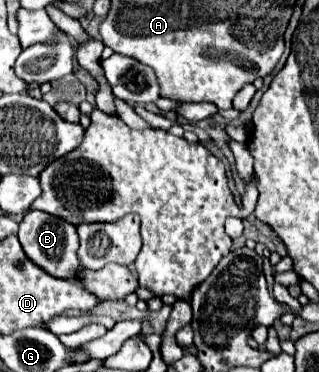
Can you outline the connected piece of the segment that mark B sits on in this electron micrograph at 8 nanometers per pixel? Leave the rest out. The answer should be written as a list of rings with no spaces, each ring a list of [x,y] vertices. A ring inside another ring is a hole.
[[[30,211],[24,215],[22,223],[20,223],[20,231],[18,231],[18,239],[22,243],[24,253],[36,263],[40,265],[44,271],[52,273],[54,277],[60,279],[74,279],[76,271],[80,267],[78,261],[78,233],[76,227],[72,227],[68,221],[54,217],[50,213],[44,211]]]

